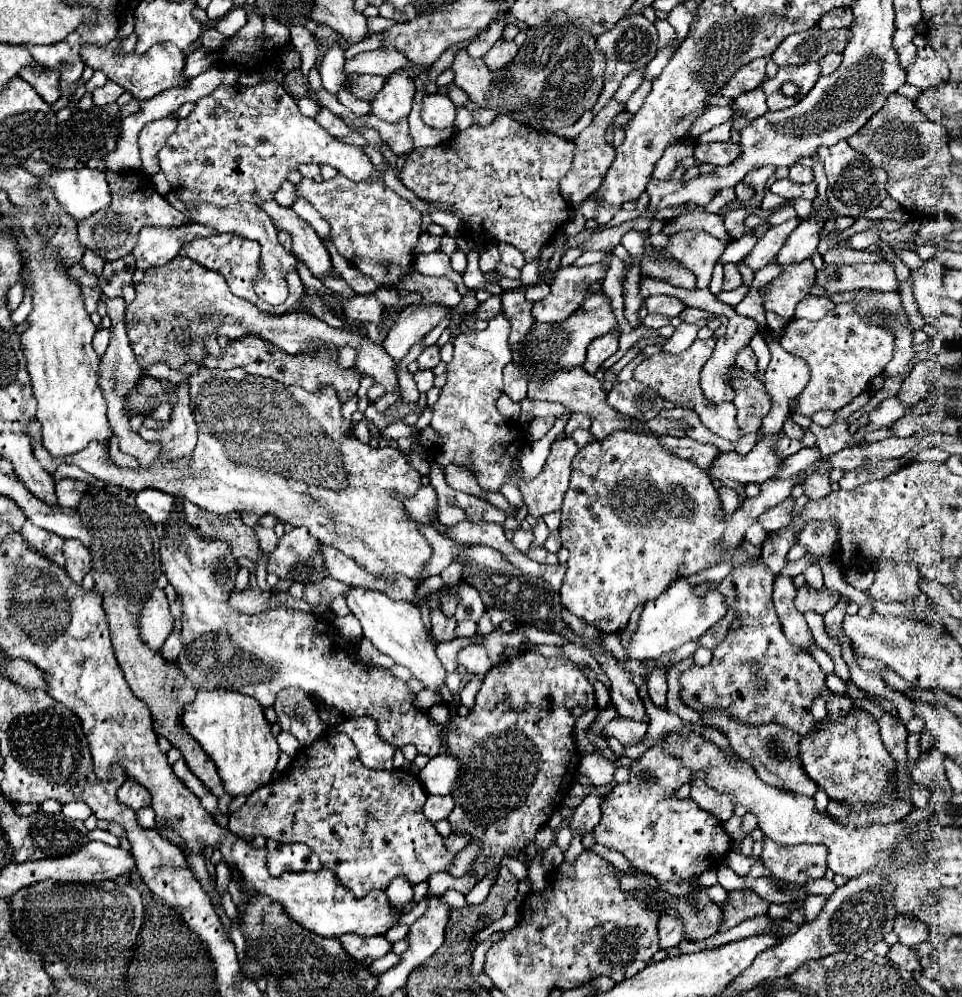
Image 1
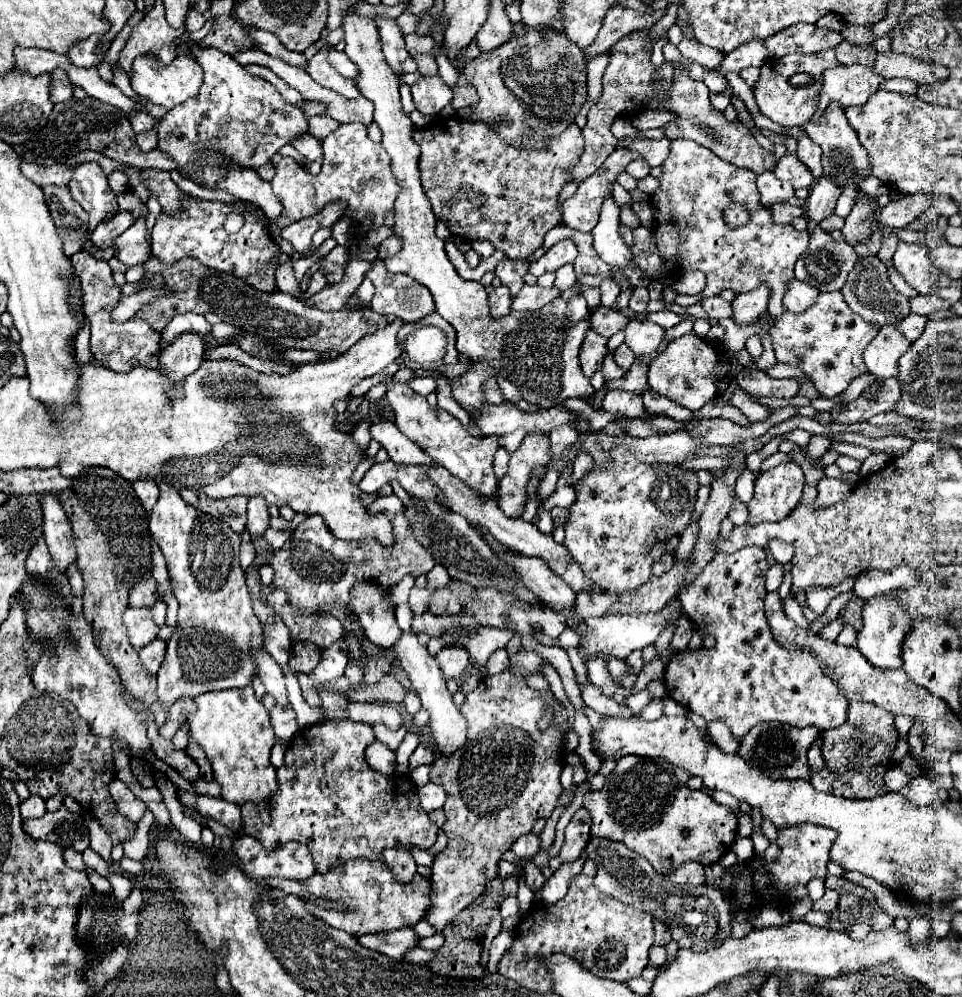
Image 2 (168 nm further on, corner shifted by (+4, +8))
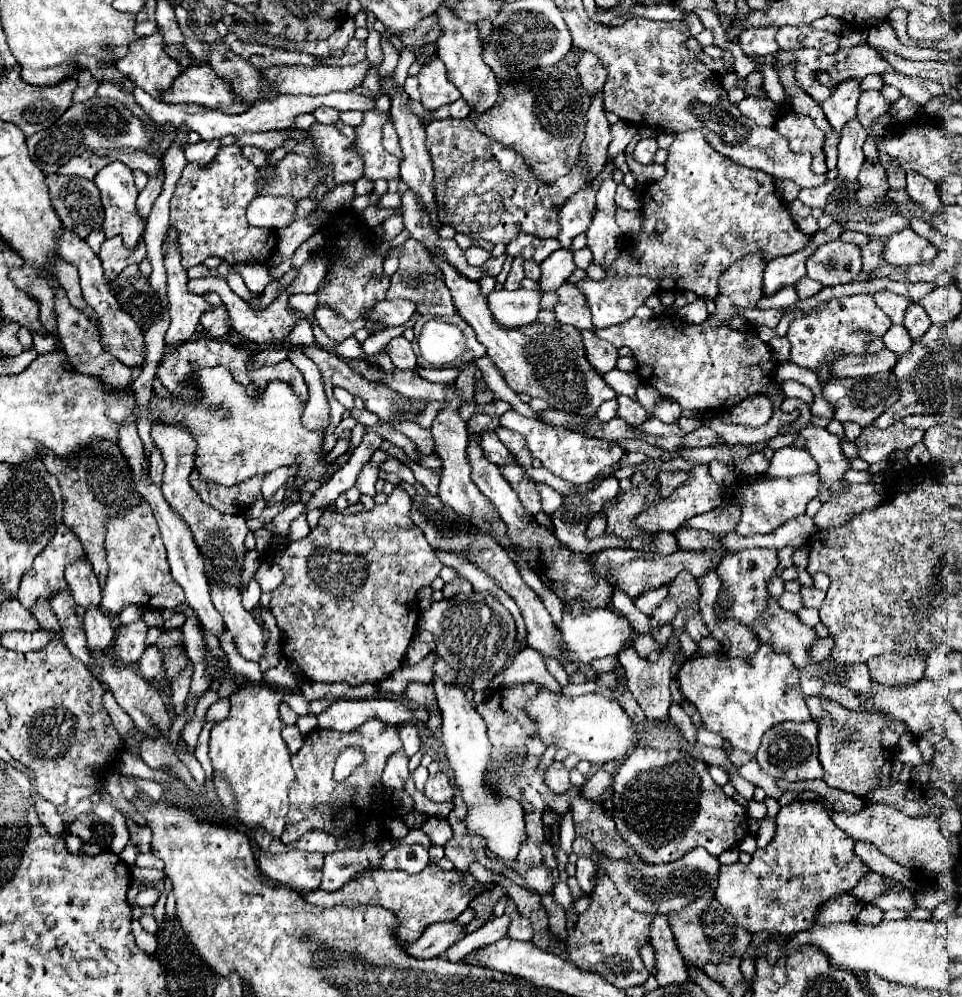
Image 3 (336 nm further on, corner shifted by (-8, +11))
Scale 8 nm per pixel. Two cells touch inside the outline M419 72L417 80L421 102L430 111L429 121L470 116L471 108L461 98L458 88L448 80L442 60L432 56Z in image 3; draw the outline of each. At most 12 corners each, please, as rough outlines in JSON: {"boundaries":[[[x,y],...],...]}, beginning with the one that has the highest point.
{"boundaries":[[[432,56],[417,80],[430,112],[461,98],[445,65]],[[462,98],[431,111],[428,120],[467,118],[472,113]]]}

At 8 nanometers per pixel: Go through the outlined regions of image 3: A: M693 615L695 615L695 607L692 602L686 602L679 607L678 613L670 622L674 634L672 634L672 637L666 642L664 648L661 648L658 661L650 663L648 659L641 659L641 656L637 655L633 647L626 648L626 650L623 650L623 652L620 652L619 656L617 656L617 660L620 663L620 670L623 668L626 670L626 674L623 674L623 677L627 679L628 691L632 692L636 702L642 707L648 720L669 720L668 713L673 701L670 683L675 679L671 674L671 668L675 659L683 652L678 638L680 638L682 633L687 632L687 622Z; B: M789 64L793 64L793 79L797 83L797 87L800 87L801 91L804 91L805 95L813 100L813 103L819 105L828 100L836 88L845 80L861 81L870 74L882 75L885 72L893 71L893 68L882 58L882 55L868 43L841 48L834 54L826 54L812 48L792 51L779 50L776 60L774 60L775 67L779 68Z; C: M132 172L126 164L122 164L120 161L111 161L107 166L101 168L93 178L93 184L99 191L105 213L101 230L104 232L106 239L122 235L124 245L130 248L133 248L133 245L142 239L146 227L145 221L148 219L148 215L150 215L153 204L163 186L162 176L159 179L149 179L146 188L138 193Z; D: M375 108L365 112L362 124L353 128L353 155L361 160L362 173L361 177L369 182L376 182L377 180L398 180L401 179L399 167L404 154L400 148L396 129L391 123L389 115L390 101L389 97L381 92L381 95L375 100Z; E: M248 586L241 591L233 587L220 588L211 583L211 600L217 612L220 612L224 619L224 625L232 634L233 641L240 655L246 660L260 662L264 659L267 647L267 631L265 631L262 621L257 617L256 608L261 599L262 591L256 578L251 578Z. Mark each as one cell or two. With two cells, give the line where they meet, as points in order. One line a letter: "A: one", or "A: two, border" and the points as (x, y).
A: one
B: one
C: two, border (138, 193), (134, 202), (136, 213), (144, 221)
D: two, border (390, 120), (381, 128), (381, 145), (400, 162)
E: two, border (241, 591), (241, 604), (246, 609), (255, 611)

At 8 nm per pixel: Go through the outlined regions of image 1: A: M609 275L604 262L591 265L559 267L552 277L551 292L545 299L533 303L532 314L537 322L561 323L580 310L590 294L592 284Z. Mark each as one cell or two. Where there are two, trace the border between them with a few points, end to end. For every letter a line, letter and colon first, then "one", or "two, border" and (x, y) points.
A: one

